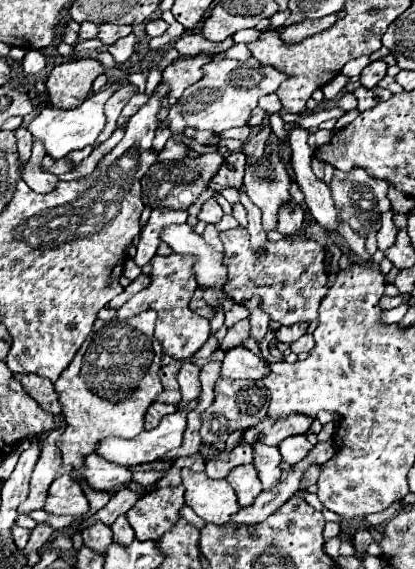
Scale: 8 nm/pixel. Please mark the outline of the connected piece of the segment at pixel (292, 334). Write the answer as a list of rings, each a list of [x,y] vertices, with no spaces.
[[[295,323],[295,325],[289,325],[289,327],[279,327],[275,339],[277,339],[277,343],[287,343],[287,345],[291,345],[291,343],[297,341],[301,335],[305,335],[307,327],[309,327],[309,323]]]

